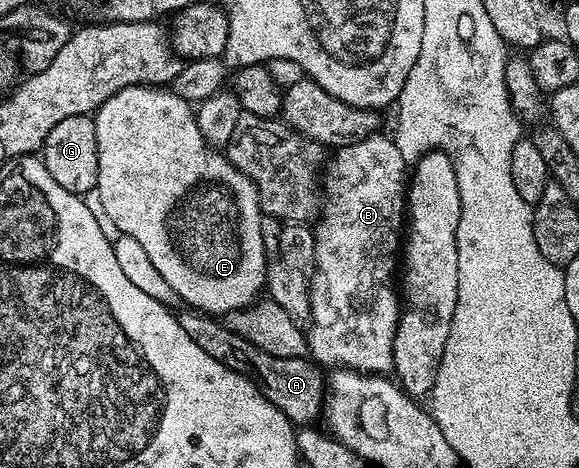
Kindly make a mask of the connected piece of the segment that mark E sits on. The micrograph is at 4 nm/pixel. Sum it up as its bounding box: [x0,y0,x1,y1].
[94,85,270,317]

